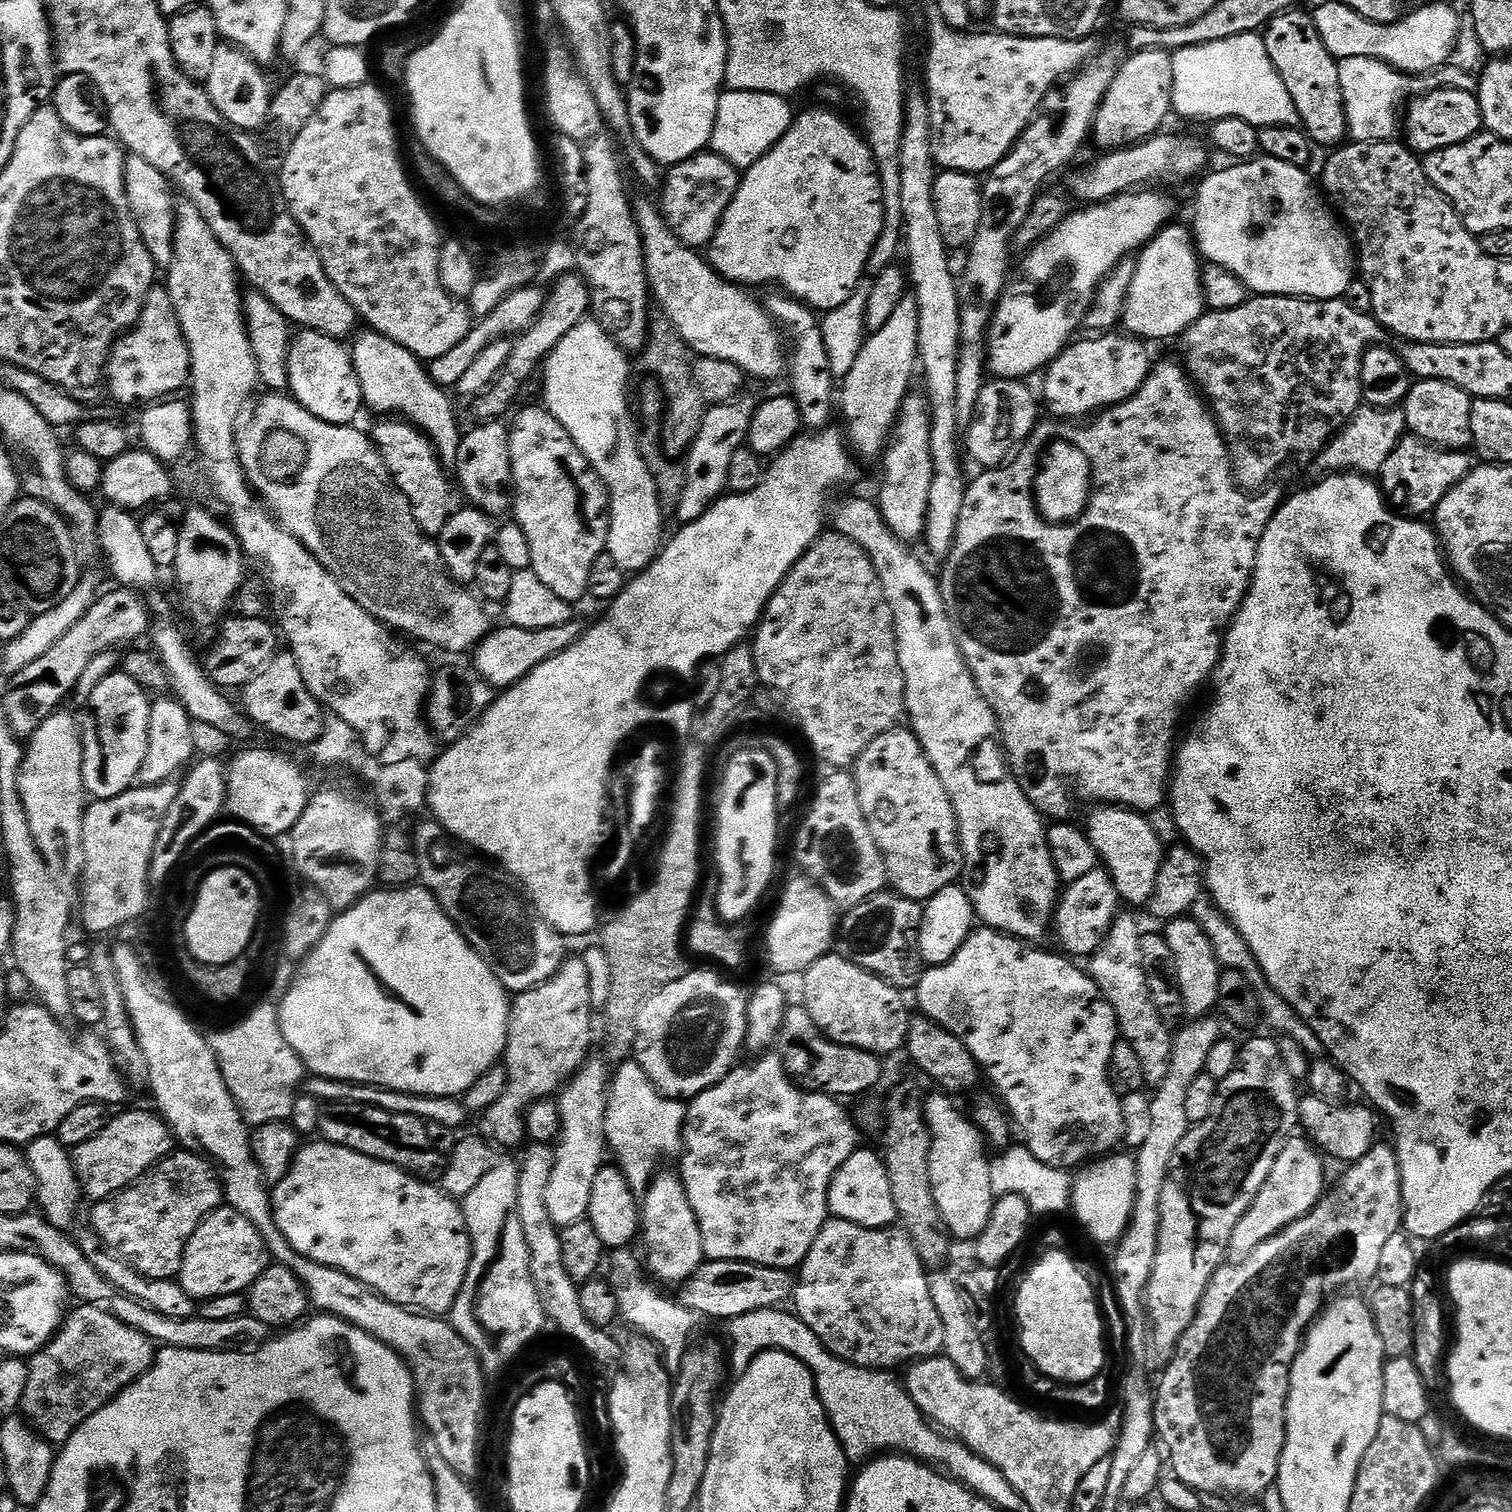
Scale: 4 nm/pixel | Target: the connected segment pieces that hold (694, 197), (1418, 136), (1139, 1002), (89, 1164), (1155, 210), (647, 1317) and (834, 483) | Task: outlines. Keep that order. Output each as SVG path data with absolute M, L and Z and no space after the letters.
M705 150L667 169L658 207L666 226L687 248L707 249L740 185L741 173L717 152Z
M1440 88L1436 92L1426 92L1423 96L1415 97L1402 116L1402 132L1408 135L1406 143L1417 154L1437 152L1460 144L1477 135L1481 128L1480 103L1475 92L1457 88Z
M1121 911L1117 915L1112 928L1100 941L1100 947L1087 961L1086 968L1105 1002L1114 1010L1119 1035L1128 1040L1138 1053L1145 1081L1159 1082L1164 1080L1168 1073L1174 1036L1171 1031L1168 1033L1168 1028L1164 1025L1167 1024L1165 1017L1161 1016L1150 998L1140 957L1142 927L1140 928L1139 922L1127 911Z
M155 1111L152 1112L124 1112L121 1116L113 1115L108 1125L98 1134L94 1134L90 1142L82 1142L82 1146L71 1149L77 1178L80 1180L83 1195L87 1199L89 1196L89 1201L115 1196L123 1188L141 1180L146 1172L151 1172L173 1151L172 1129Z
M1133 190L1123 196L1111 196L1100 204L1081 207L1081 212L1069 211L1064 221L1025 255L1028 257L1020 272L1026 283L1044 284L1064 267L1068 267L1068 281L1049 304L1039 304L1028 292L1008 290L1000 297L986 341L986 368L993 377L1028 378L1031 372L1047 369L1068 347L1085 323L1101 280L1121 259L1143 248L1173 219L1171 202L1160 192L1148 191L1152 190Z
M627 1248L613 1249L610 1253L609 1284L618 1298L619 1317L638 1330L639 1335L650 1340L661 1351L662 1359L669 1373L677 1373L692 1339L692 1332L700 1323L696 1312L680 1305L679 1301L662 1296L650 1283L644 1280L643 1263L636 1258L632 1250Z
M829 426L797 436L767 465L762 482L754 490L750 490L746 494L725 494L708 507L706 514L702 514L702 518L683 525L679 529L681 532L672 541L669 539L661 547L652 565L645 568L643 572L633 575L625 583L622 591L607 605L608 613L593 628L585 627L581 631L580 637L566 650L562 650L562 654L554 654L554 658L550 658L546 662L542 662L542 666L530 670L530 674L526 674L526 678L522 678L511 688L503 689L493 699L490 707L482 713L479 720L475 724L471 724L463 736L451 741L447 745L449 748L440 757L437 755L431 761L428 768L429 788L426 805L427 811L432 811L431 819L439 824L447 835L449 832L450 835L457 836L462 843L469 844L470 847L477 848L480 852L485 852L485 854L480 853L485 857L493 856L493 858L488 858L495 861L509 876L513 876L527 889L530 899L542 919L551 928L555 928L561 936L565 938L584 936L587 932L594 931L596 926L598 928L598 919L594 916L594 898L588 896L587 875L584 870L587 865L588 848L595 841L596 827L602 822L603 781L604 774L609 769L612 748L618 741L618 708L624 708L630 704L630 692L640 692L640 678L648 676L648 672L652 672L652 668L676 668L676 672L679 674L696 672L705 663L703 660L707 656L723 657L724 653L730 651L734 645L741 643L759 624L768 600L776 593L780 583L787 578L789 570L804 557L804 551L815 540L820 539L825 531L826 509L830 504L828 495L835 488L850 483L856 476L855 462L857 463L857 461L846 443L845 433L840 428L839 430L835 426Z

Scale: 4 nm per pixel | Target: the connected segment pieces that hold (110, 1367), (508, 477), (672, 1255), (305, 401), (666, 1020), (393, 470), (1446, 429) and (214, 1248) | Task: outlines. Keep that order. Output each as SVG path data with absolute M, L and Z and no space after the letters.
M80 1304L74 1308L65 1315L64 1323L51 1342L27 1361L29 1377L19 1406L24 1420L53 1446L63 1446L86 1418L102 1410L102 1406L109 1404L122 1389L129 1388L152 1367L157 1354L153 1340L146 1338L146 1334L138 1334L134 1326L118 1322L114 1314L93 1304Z
M499 419L477 423L463 433L456 451L454 467L460 479L460 488L469 505L480 509L490 517L499 518L504 511L514 504L512 488L512 463L510 462L510 446L508 445L509 429L500 425Z
M675 1171L663 1172L652 1177L652 1183L642 1196L642 1240L649 1248L647 1267L652 1267L658 1279L680 1286L704 1263L704 1243L702 1230L698 1230L698 1218L690 1206L690 1198L686 1198L679 1175Z
M304 330L293 337L288 348L288 387L293 399L308 413L332 425L355 423L364 406L351 351L341 341L321 332Z
M685 971L678 982L670 982L649 998L642 1010L638 1010L636 1023L636 1047L634 1059L646 1070L650 1082L663 1096L681 1102L691 1101L693 1096L713 1088L737 1063L736 1055L744 1048L746 1038L746 1014L748 996L740 993L736 984L715 976L712 972Z
M380 418L370 431L370 439L376 446L386 470L392 481L406 494L412 507L414 522L427 536L438 538L442 534L442 526L452 517L452 488L448 485L448 476L443 472L442 461L432 441L416 427L403 418Z
M1417 379L1402 405L1407 431L1436 448L1471 449L1470 410L1473 399L1469 392L1445 380Z
M221 1206L200 1223L198 1230L194 1230L184 1248L178 1283L197 1302L218 1298L222 1294L247 1293L269 1263L268 1247L254 1222L238 1214L238 1210Z

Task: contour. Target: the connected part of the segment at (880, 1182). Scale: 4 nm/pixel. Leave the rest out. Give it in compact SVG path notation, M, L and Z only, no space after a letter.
M861 1146L857 1148L854 1154L850 1154L850 1158L846 1158L846 1162L842 1162L842 1166L830 1182L828 1211L837 1220L854 1222L863 1228L890 1228L897 1223L898 1217L894 1210L894 1194L890 1194L890 1178L884 1165L883 1155L879 1151L877 1153L871 1152L867 1146Z

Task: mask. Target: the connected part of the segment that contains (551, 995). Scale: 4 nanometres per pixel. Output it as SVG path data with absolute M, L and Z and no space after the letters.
M580 954L573 960L572 957L565 959L563 966L546 982L511 997L508 1041L502 1057L502 1067L508 1071L508 1085L494 1106L479 1113L479 1135L504 1148L519 1149L525 1143L524 1118L529 1106L555 1097L589 1059L592 1017L590 975Z

